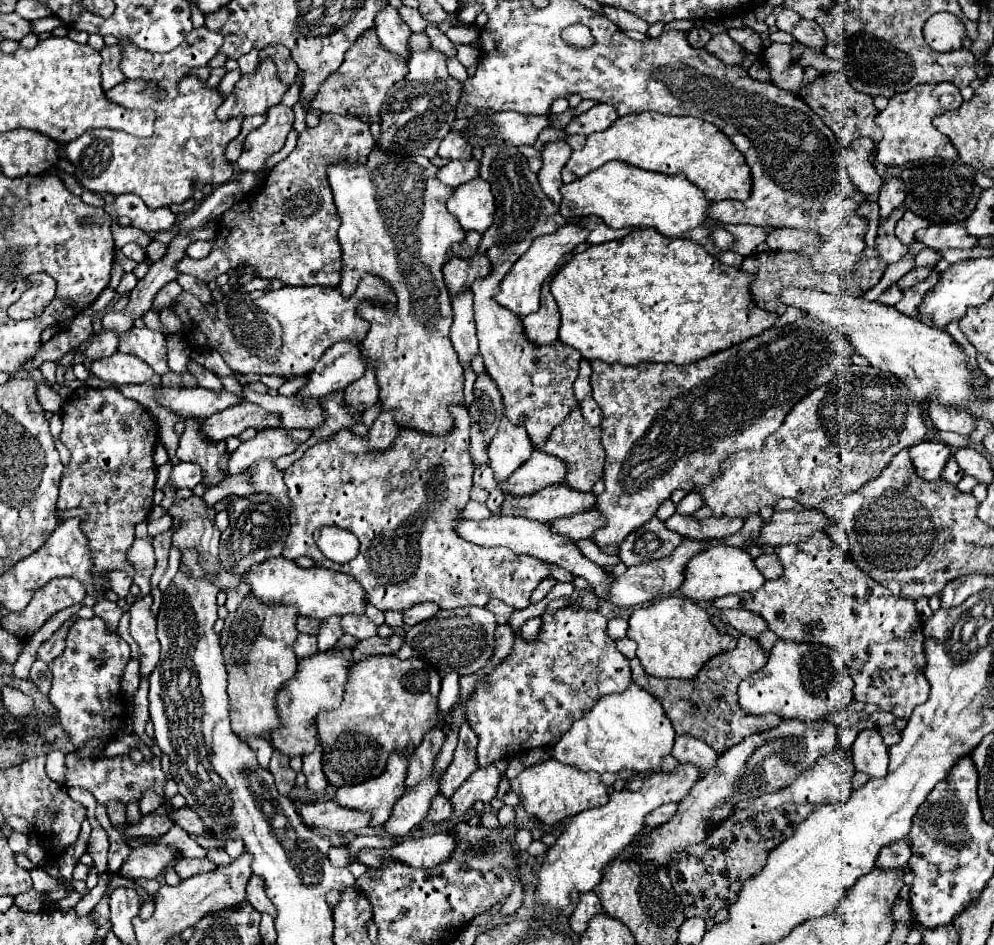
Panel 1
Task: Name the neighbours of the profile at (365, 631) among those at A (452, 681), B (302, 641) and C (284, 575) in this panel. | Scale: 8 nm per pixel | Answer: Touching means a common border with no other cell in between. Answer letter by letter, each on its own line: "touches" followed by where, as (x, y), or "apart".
A: apart
B: apart
C: touches (352, 614)

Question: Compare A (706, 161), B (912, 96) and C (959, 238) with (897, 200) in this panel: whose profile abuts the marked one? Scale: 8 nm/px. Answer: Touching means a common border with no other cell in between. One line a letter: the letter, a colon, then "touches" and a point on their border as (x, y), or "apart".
A: apart
B: touches (879, 160)
C: apart

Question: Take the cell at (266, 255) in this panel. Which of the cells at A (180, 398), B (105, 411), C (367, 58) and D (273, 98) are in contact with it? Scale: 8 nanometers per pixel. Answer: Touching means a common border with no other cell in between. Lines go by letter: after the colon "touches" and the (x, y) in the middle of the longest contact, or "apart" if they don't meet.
A: apart
B: apart
C: touches (335, 113)
D: apart

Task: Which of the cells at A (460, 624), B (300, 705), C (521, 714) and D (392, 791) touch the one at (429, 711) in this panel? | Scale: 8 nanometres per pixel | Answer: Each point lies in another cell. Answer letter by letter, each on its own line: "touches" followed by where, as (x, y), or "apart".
A: touches (419, 659)
B: touches (335, 708)
C: apart
D: touches (379, 774)

